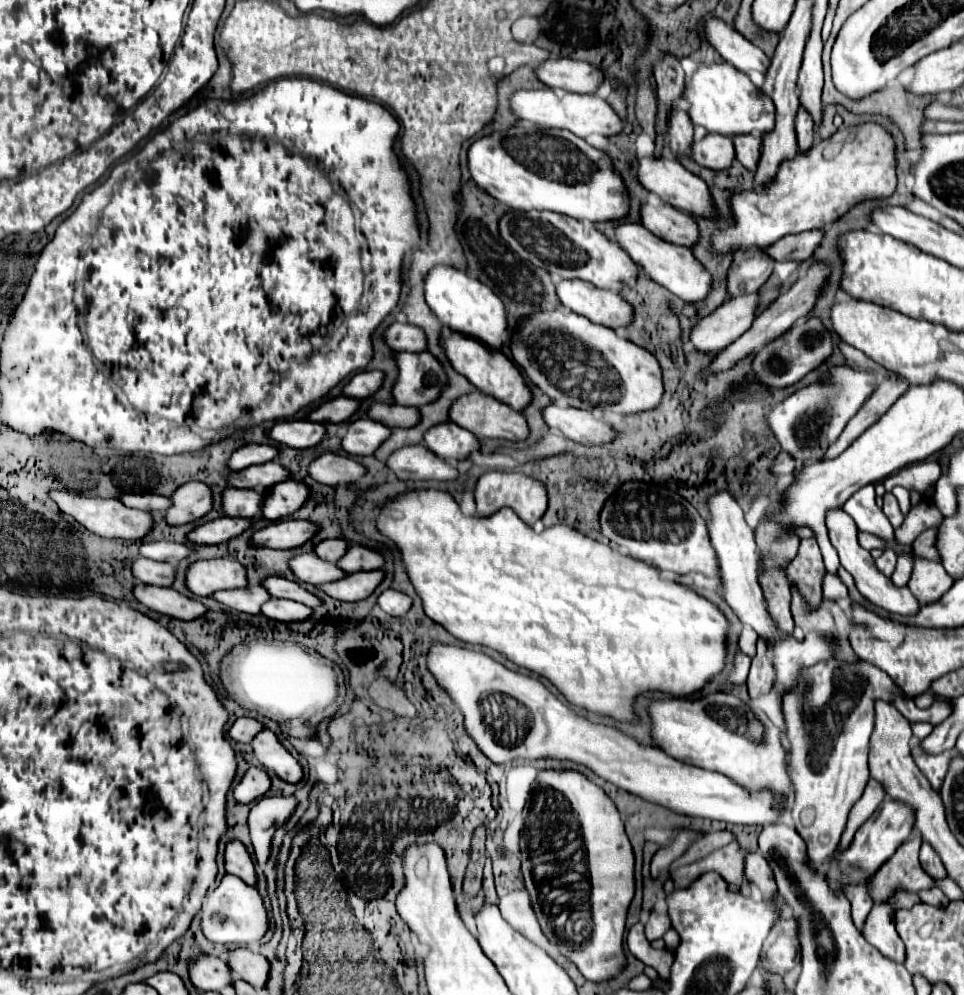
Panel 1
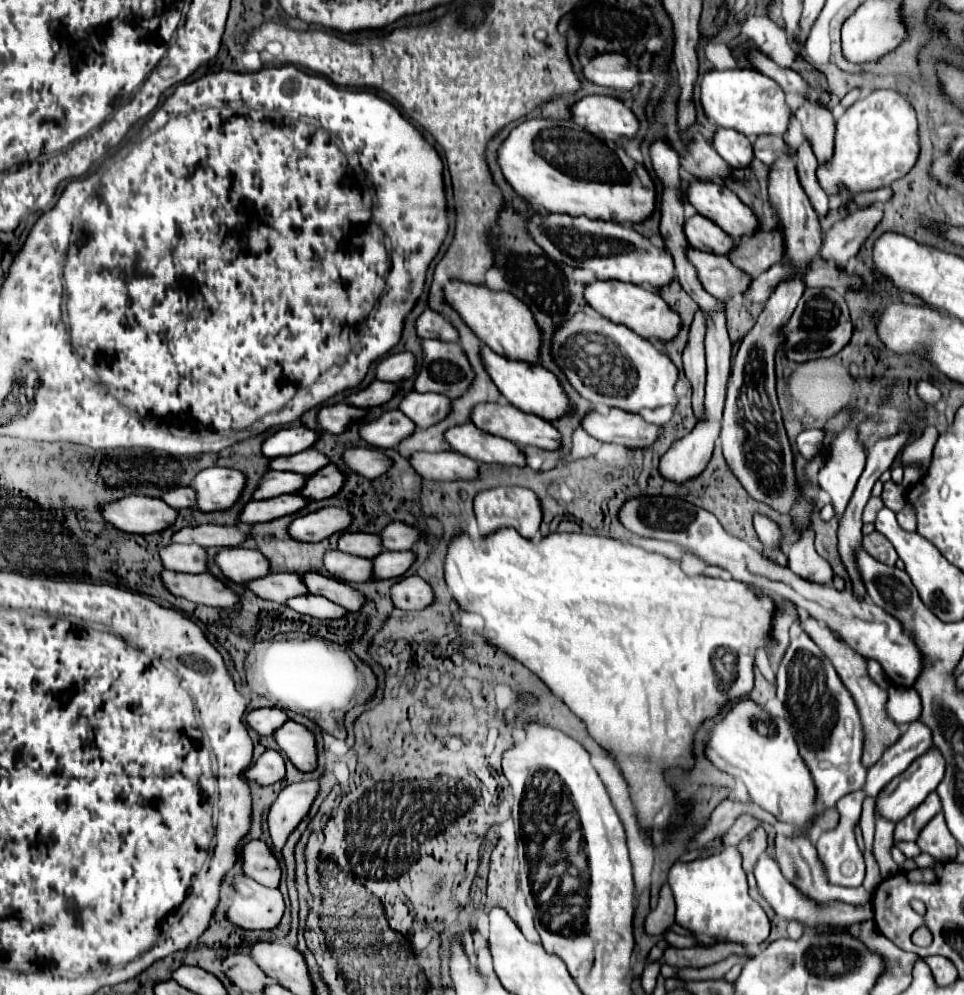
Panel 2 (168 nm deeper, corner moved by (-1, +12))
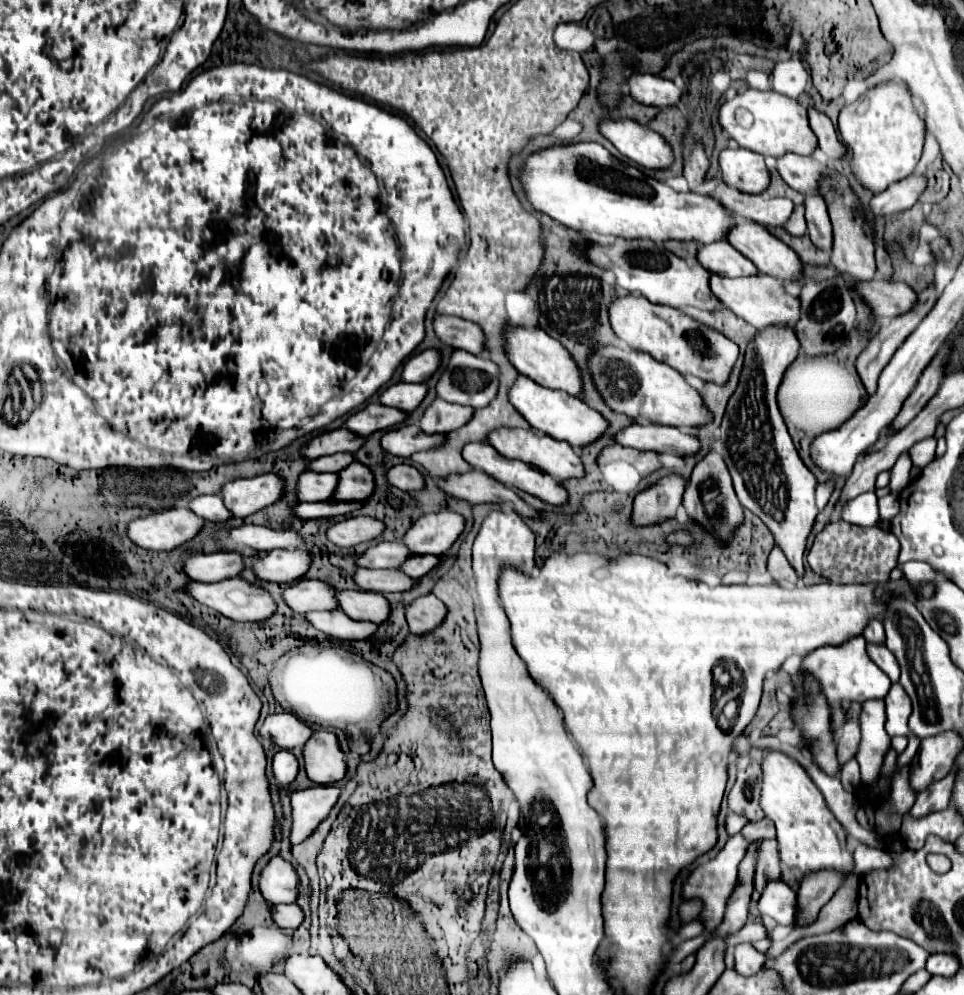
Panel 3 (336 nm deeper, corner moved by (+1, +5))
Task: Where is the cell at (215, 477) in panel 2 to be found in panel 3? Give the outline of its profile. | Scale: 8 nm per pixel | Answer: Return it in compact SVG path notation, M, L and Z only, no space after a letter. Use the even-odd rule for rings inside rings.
M261 474L257 478L235 480L223 486L221 498L237 518L255 514L285 496L283 478L277 474Z

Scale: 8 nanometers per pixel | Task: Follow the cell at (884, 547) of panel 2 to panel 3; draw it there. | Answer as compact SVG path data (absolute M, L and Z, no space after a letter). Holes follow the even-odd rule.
M833 520L815 536L807 564L815 574L825 576L833 584L877 584L889 580L889 572L898 564L899 550L899 541L889 530L861 528L845 520Z

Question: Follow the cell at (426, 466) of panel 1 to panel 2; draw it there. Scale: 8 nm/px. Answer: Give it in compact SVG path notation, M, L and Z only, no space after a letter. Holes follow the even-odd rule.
M415 451L409 457L411 467L425 479L475 479L477 465L473 459L457 453L457 451Z

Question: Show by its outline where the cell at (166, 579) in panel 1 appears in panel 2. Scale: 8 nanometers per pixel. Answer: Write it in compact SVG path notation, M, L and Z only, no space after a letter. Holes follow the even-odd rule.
M171 543L159 551L163 569L177 573L203 573L205 551L199 545L177 545Z

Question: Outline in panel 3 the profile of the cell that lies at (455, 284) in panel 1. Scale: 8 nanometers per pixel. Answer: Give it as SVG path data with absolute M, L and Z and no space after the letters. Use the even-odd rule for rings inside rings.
M519 326L519 328L507 328L505 336L507 336L509 360L523 376L531 378L533 382L537 382L545 388L561 390L561 392L567 392L569 396L575 396L575 398L579 398L583 394L583 378L577 368L577 362L557 340L549 338L547 332L543 332L541 328L529 330L529 328Z

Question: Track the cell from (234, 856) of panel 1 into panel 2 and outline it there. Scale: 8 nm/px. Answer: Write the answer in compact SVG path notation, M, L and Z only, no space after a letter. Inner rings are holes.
M263 841L245 843L241 849L241 859L245 875L253 877L257 883L263 883L265 887L279 887L279 861Z

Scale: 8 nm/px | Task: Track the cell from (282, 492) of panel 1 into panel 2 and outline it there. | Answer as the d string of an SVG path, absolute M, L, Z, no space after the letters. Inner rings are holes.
M325 465L323 469L305 475L303 489L297 491L299 497L311 501L311 499L327 499L335 495L343 485L343 473L335 465Z

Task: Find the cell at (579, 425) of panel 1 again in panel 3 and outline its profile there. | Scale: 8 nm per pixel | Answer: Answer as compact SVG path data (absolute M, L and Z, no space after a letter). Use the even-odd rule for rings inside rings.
M633 424L617 434L617 444L637 448L637 450L653 450L653 452L671 452L679 456L697 454L701 442L695 434L673 426L655 426L655 424Z

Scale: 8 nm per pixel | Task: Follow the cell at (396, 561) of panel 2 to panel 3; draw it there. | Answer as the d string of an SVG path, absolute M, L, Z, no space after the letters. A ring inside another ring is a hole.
M427 554L427 556L413 556L409 558L401 570L407 572L409 576L413 578L423 578L427 572L431 572L435 566L439 564L439 556L433 556L433 554Z

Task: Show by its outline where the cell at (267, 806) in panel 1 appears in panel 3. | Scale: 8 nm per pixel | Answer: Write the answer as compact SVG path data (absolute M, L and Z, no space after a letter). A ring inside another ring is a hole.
M315 786L309 790L295 792L291 796L293 804L293 826L291 826L291 844L299 844L309 838L315 828L329 816L333 806L341 796L339 786Z

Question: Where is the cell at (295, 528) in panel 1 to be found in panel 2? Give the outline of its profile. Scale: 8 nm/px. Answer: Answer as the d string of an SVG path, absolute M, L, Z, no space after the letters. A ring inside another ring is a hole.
M325 507L301 517L295 517L287 533L297 541L323 541L337 531L347 529L351 523L351 515L339 507Z

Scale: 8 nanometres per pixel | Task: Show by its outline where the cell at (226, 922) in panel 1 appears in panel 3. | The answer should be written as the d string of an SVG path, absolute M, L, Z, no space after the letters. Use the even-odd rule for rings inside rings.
M277 904L273 906L273 918L281 928L299 928L305 914L299 904Z

